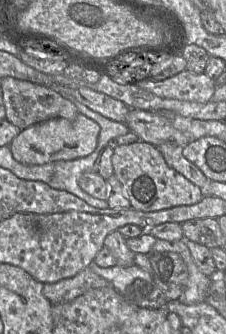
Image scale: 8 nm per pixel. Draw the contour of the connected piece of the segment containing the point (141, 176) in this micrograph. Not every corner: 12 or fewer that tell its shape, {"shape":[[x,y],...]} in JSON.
{"shape":[[157,147],[113,149],[114,175],[135,210],[193,205],[204,191]]}

